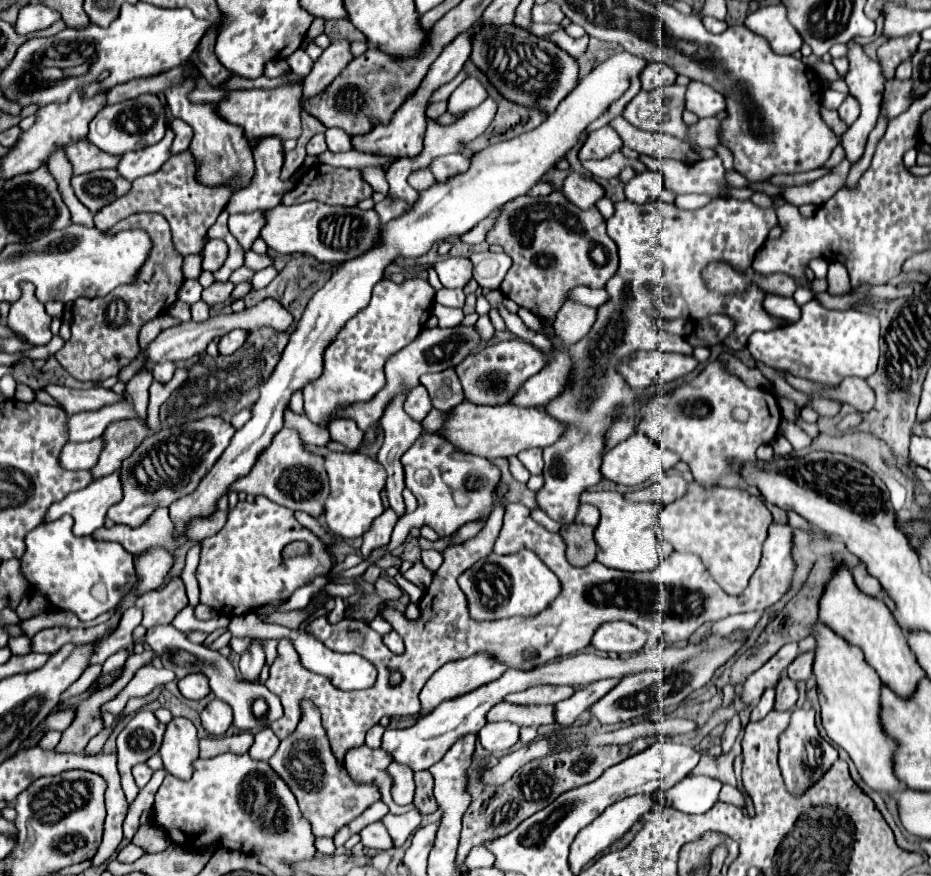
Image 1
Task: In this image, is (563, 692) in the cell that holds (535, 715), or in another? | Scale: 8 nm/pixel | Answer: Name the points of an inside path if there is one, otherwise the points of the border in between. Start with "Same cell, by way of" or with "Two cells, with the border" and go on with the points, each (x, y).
Two cells, with the border (504, 701), (508, 701), (512, 704), (523, 705), (555, 705)

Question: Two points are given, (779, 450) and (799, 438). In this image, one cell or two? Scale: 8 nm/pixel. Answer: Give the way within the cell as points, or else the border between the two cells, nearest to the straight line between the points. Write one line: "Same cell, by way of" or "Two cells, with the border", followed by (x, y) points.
Two cells, with the border (781, 434), (783, 434), (788, 439), (788, 442), (790, 442), (790, 444), (792, 444), (794, 454)

